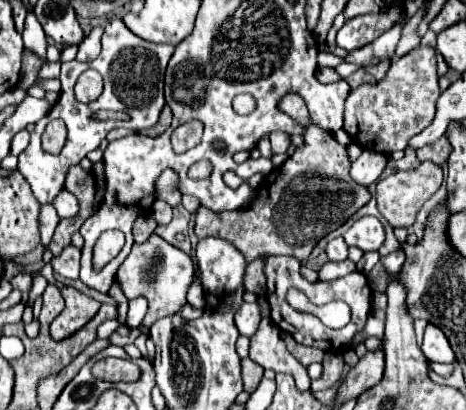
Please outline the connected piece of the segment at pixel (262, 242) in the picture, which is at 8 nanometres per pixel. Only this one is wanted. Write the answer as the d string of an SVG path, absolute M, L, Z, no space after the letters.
M310 125L304 141L304 147L298 147L292 157L262 179L248 207L222 213L200 207L194 219L196 237L212 235L228 239L246 253L248 261L254 261L258 255L288 255L298 261L308 259L314 245L364 207L372 195L348 175L350 161L346 147L336 143L332 133Z

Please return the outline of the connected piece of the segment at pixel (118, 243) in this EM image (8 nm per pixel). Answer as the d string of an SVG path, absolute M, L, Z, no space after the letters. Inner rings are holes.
M105 231L94 246L94 269L102 269L120 252L125 243L125 236L121 231Z

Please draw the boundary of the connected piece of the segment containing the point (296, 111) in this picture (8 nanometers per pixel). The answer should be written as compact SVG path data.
M290 95L282 99L282 111L290 113L296 121L306 121L306 105L298 95Z

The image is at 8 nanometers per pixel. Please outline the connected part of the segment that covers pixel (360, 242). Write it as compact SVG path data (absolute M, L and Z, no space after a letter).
M360 217L346 233L344 233L344 241L348 245L356 245L362 251L378 251L382 241L384 241L384 227L382 223L372 217Z

